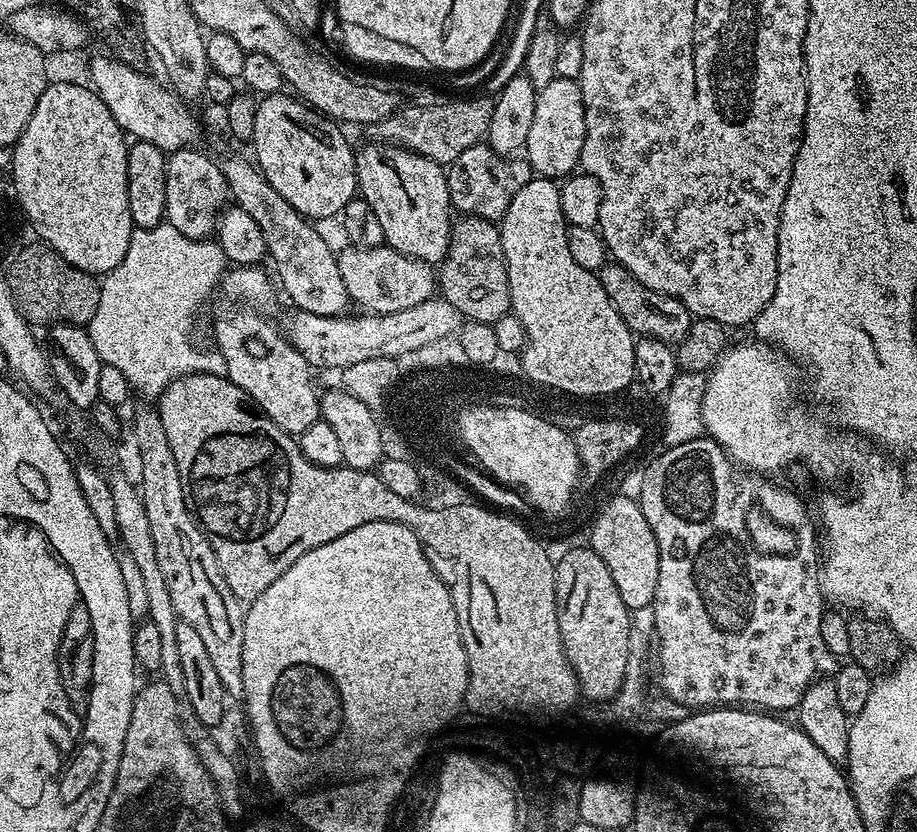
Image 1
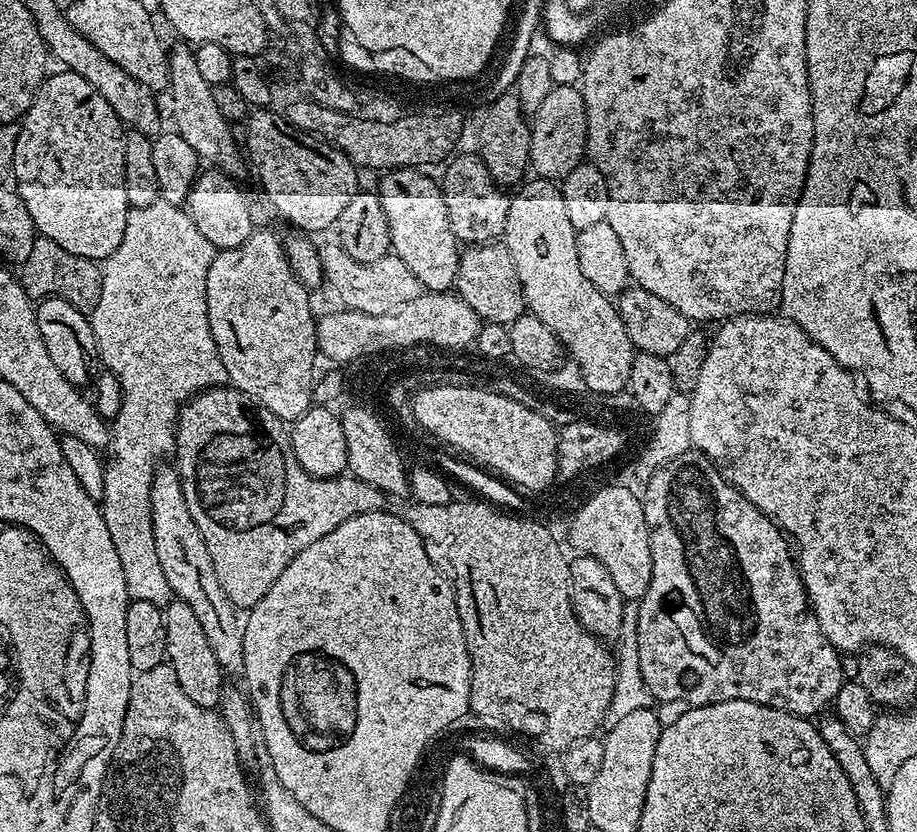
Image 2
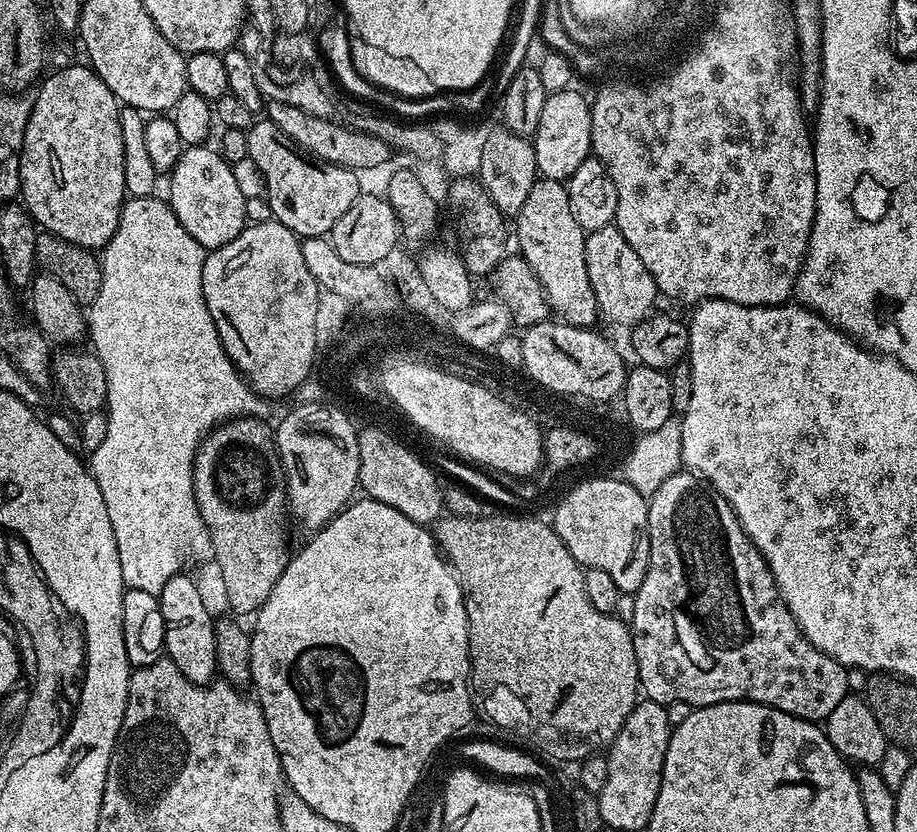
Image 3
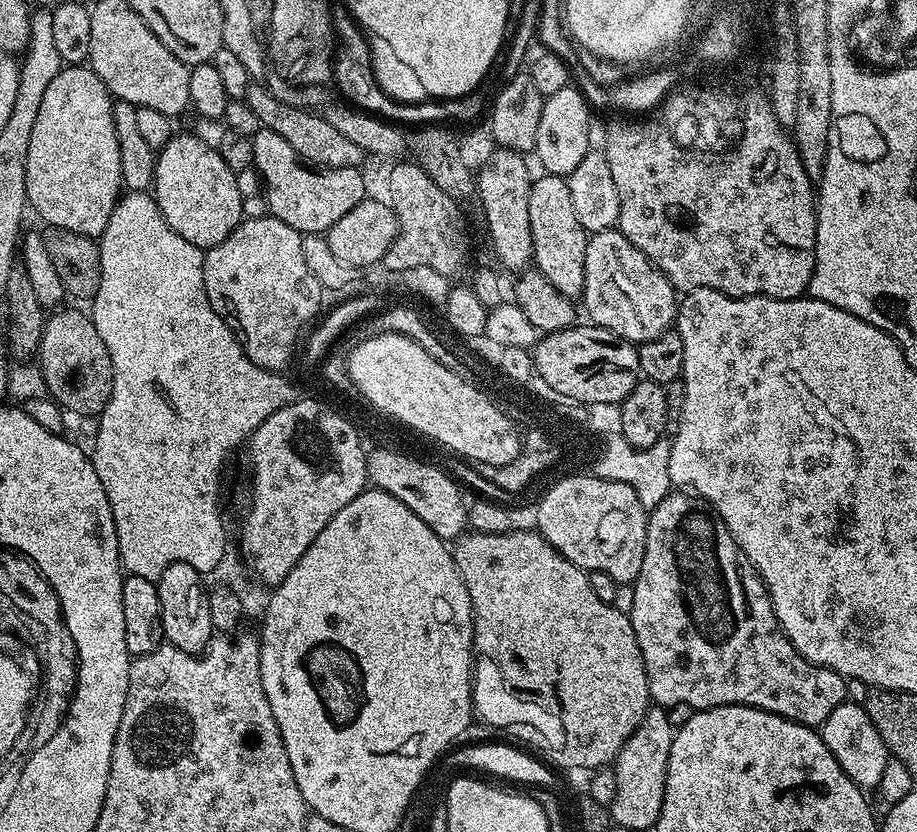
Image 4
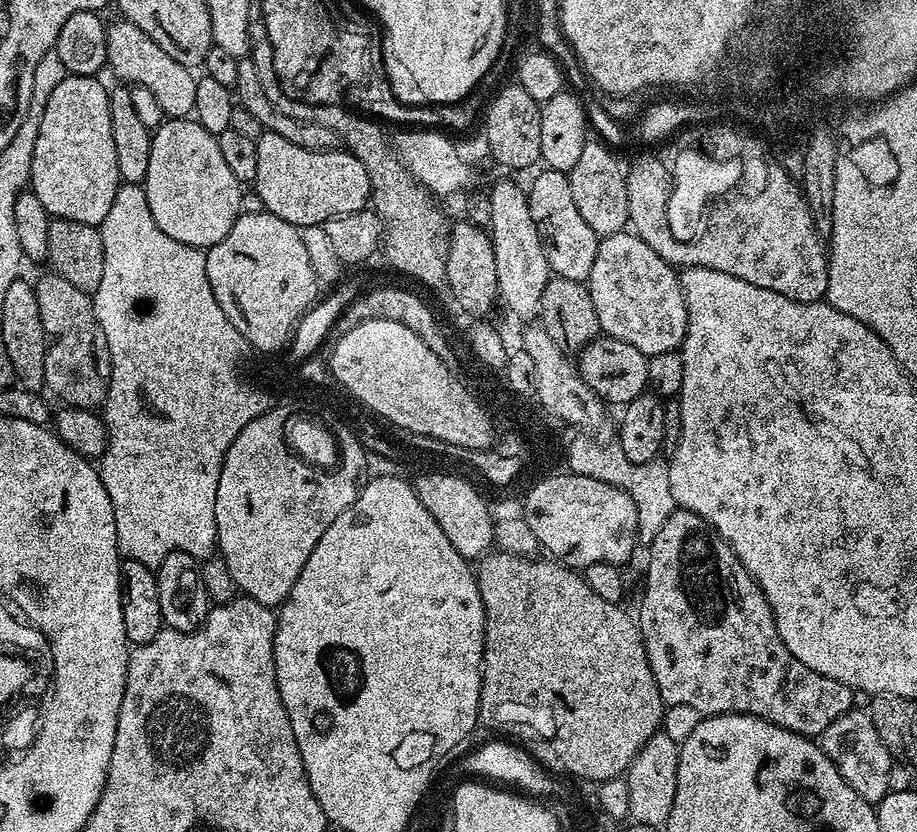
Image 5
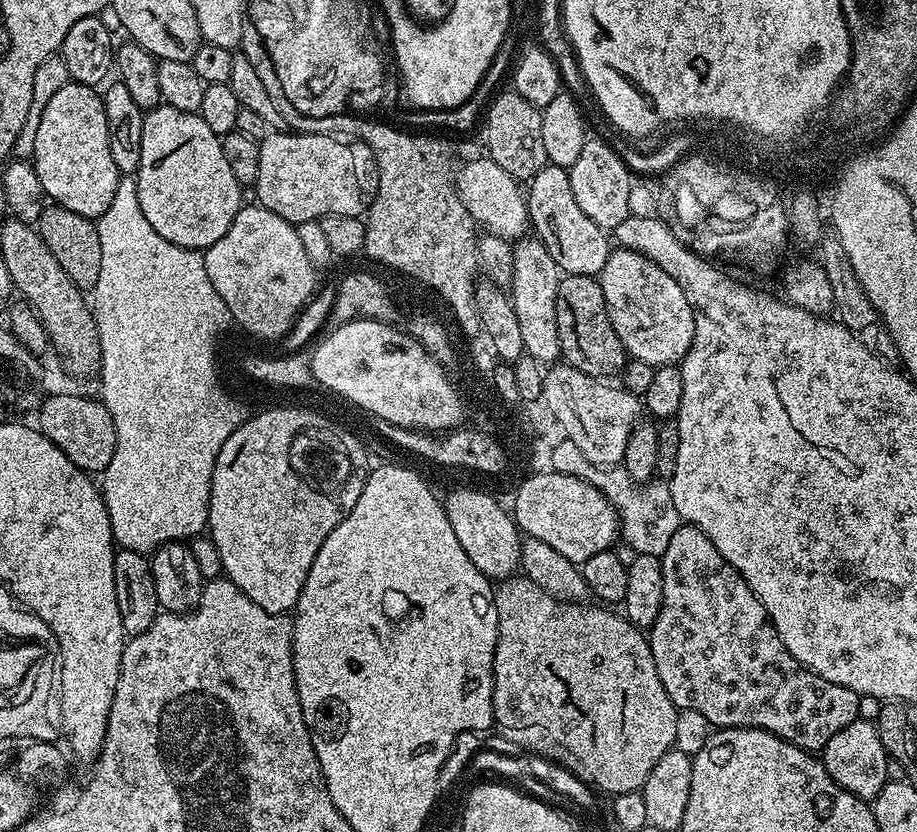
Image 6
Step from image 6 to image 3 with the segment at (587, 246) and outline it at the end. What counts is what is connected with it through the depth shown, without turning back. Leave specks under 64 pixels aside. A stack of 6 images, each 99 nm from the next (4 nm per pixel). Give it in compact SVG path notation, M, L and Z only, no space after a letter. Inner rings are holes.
M537 179L530 194L526 194L526 202L522 202L522 210L514 217L519 255L534 270L538 282L542 282L549 309L565 324L592 328L600 316L600 307L590 286L590 274L586 274L585 239L584 228L578 226L570 210L567 187L558 180Z

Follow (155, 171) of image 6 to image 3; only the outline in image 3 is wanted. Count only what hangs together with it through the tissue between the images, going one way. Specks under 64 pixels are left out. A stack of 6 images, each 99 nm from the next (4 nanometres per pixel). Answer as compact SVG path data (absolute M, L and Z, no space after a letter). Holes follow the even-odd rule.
M188 146L185 147L184 153L178 158L176 165L172 167L168 180L168 193L166 199L168 205L174 210L178 222L186 229L186 234L194 238L206 250L221 248L226 246L226 242L234 242L238 234L246 226L244 215L247 214L248 208L244 205L244 192L240 189L240 180L235 176L233 165L223 159L221 153L215 147L209 146Z

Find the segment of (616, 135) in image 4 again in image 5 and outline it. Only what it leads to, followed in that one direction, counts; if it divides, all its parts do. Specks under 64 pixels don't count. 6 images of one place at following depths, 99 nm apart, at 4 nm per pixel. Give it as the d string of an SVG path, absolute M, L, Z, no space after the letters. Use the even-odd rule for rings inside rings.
M645 154L640 156L632 165L626 168L626 194L628 195L628 224L631 231L642 238L642 242L646 242L646 246L650 246L650 250L654 250L654 254L658 254L668 264L675 266L677 269L685 268L709 268L710 270L722 270L722 274L734 274L734 278L742 278L742 282L750 282L754 286L762 286L766 290L774 290L778 294L782 294L791 300L798 302L810 302L815 304L823 301L828 294L828 257L826 248L822 243L822 237L816 230L816 223L810 214L810 206L804 200L804 194L801 185L797 183L791 176L776 176L776 180L772 180L772 184L768 184L768 192L764 192L764 196L760 196L760 200L732 200L732 204L724 204L724 208L720 208L720 212L716 212L716 220L712 220L712 228L708 228L708 236L704 236L704 240L700 240L700 244L692 244L692 248L684 248L684 244L672 244L672 236L668 236L668 228L664 228L664 215L666 215L666 206L670 198L669 177L671 172L663 165L663 161L659 156Z

